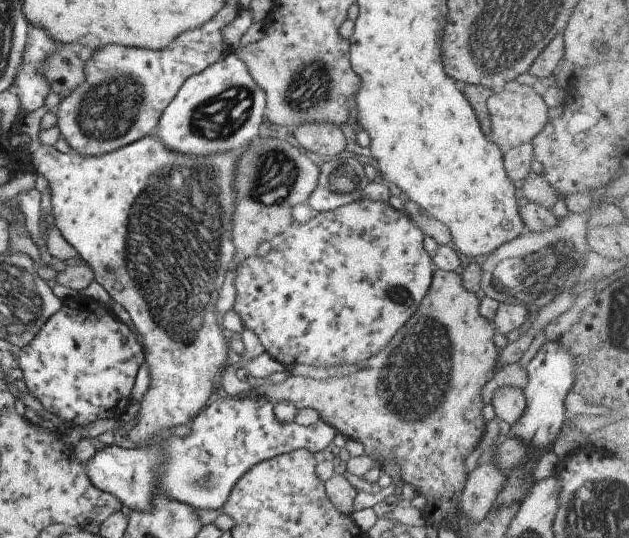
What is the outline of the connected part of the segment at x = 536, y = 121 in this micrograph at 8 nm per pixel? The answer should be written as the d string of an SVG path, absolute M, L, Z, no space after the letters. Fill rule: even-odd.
M514 81L505 83L502 88L488 96L485 106L490 122L491 142L502 154L510 148L531 143L550 119L541 96L534 92L531 86L518 84Z

